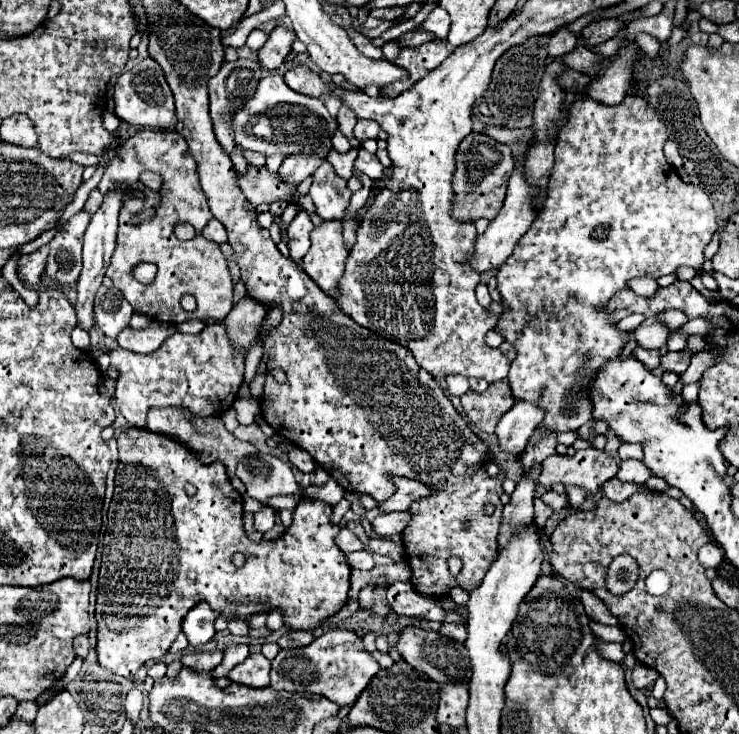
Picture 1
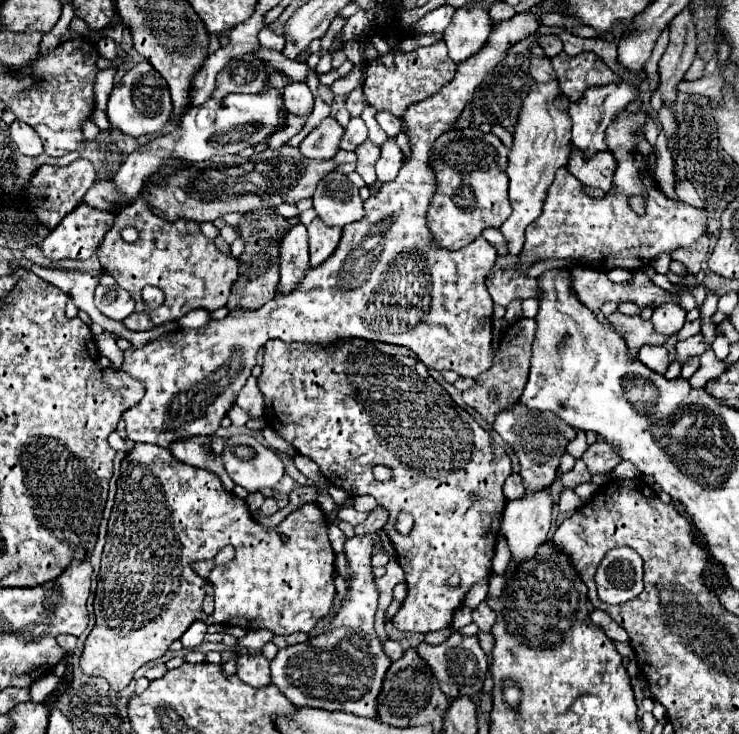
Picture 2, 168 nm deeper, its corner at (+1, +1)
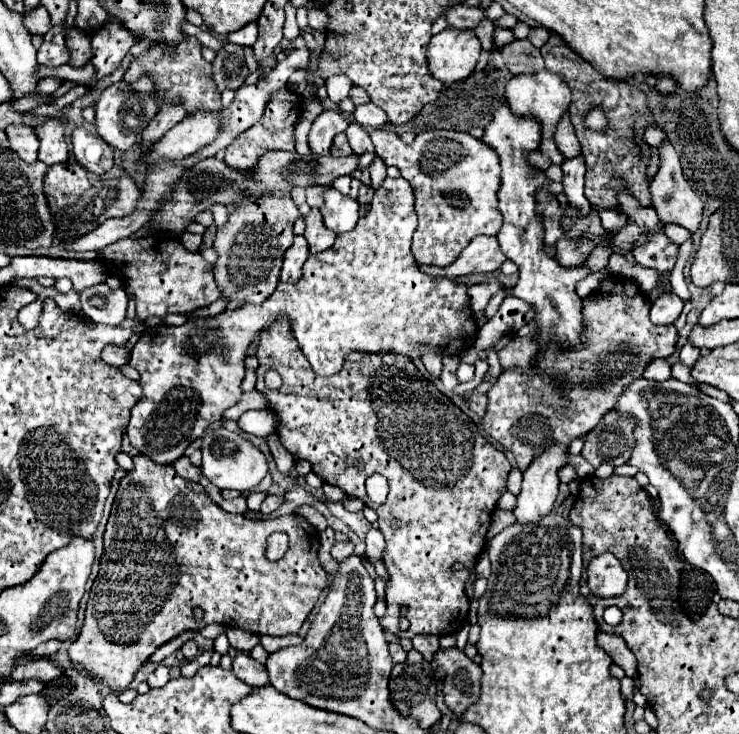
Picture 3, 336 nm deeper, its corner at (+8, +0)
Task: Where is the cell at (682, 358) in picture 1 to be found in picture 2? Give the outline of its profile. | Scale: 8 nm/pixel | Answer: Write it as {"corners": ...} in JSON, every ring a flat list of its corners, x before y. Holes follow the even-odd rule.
{"corners":[[695,334,691,338,685,338,677,342,677,360,685,362,691,356,701,356,707,350,707,342,701,334]]}

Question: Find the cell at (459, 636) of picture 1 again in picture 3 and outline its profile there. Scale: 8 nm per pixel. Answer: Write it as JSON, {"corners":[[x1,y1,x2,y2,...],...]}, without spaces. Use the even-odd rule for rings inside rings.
{"corners":[[416,635,416,637,412,639,412,643,414,643,414,649,416,649,426,661,430,661,432,655,436,653,436,649,440,647,440,645,438,645,438,643,440,643,440,637,436,637,436,635]]}

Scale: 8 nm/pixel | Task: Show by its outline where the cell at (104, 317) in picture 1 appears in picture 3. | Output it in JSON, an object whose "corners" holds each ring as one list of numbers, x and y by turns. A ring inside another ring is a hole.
{"corners":[[106,283,94,285,90,293,80,295,82,311,94,321,104,325,120,325,126,317,128,295,122,287,110,289]]}

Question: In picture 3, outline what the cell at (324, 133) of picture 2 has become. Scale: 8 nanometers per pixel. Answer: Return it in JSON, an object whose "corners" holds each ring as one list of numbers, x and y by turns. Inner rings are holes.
{"corners":[[322,111,316,121,312,123,308,145,314,155,330,155,332,139,336,133,346,131,348,119,340,111]]}

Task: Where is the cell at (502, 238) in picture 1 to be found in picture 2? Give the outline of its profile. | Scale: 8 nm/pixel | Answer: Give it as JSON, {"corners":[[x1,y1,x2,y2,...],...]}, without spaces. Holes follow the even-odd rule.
{"corners":[[555,80,545,84,535,82,535,86,531,86,531,92,527,94,527,100,523,100,521,104,507,168,509,200,513,206,513,214,499,228,509,242,511,256,519,256,525,242,525,228,541,214,541,206,555,172,567,166,567,156,571,156,571,116,569,110,561,110,555,106,555,100,559,96,561,90]]}

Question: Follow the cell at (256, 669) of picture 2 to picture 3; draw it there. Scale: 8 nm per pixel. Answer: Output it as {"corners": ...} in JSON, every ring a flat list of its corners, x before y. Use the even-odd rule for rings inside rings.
{"corners":[[240,653,234,659,232,671,234,671,234,675,240,681,244,681,244,683,248,683,252,687,268,685,268,671,266,671,266,667,262,663,258,663,256,659,252,659,250,655,246,655,246,653]]}

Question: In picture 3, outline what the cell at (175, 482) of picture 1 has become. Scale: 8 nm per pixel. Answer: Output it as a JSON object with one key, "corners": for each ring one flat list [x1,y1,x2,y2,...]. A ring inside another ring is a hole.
{"corners":[[136,455,134,469,120,479,116,491,104,533,100,571,90,591,84,627,68,649,70,663,88,671,94,681,120,693,122,689,128,689,134,675,160,645,186,629,198,631,210,623,220,623,256,635,298,633,328,583,328,575,318,563,318,549,318,531,304,517,284,515,254,521,244,515,226,513,210,501,200,483,186,481,172,465,160,465,144,455],[274,531,286,531,290,537,290,547,280,561,266,559,266,539],[196,605,204,609,204,619,200,623,192,613]]}

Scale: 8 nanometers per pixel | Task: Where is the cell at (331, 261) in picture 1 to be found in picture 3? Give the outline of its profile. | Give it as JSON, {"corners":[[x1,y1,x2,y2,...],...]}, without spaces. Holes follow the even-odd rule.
{"corners":[[314,207,306,217,306,231,304,231,304,237,308,241,308,247,310,247,310,255,316,255,328,247,332,247,332,241,336,239,336,233,328,231,322,223,322,217,320,217,320,211]]}

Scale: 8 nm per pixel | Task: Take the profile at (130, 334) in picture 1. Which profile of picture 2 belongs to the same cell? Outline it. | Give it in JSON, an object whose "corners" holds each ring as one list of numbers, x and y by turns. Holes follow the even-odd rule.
{"corners":[[19,258,19,260,11,260,9,262,9,274,13,274,15,272,15,268,27,268,27,270,31,270,31,272,35,272,39,278,43,278,43,280,47,280,47,282,51,282,53,286,57,286,57,288,61,288,67,296,71,296,71,300,75,302,75,306,79,308,79,310,83,310,83,312,87,312,89,314,89,318,91,318,91,322,97,322,97,324,101,324,107,332,111,332,111,334,115,334,115,336,121,336,121,338,127,338,127,340,131,340,131,344,133,344,133,348,139,348,139,346,145,346,147,342,151,342,151,340,155,340,157,336,163,336,163,334,169,334,169,330,173,330,173,328,177,328,177,324,175,322,167,322,167,324,161,324,161,326,157,326,155,330,147,330,147,332,131,332,131,330,127,330,125,326,123,326,123,322,113,322,113,320,107,320,95,306,93,306,93,292,95,292,95,288,97,288,97,284,99,284,99,280,101,280,101,272,79,272,79,270,59,270,59,268,43,268,43,266,39,266,39,264,35,264,35,262,29,262,29,260,25,260,25,258]]}

